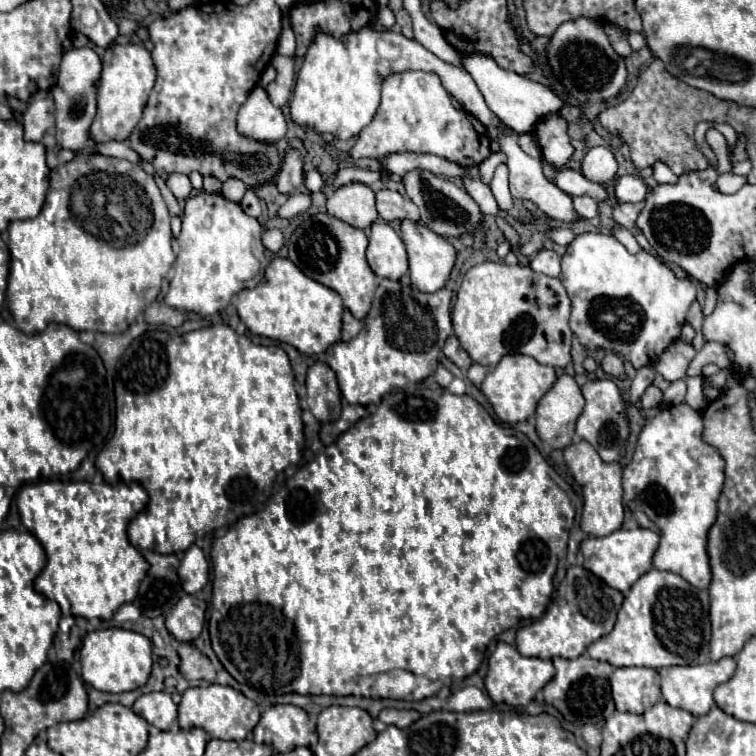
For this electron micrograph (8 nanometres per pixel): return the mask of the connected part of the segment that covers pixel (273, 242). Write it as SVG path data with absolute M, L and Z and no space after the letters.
M267 229L263 233L263 245L265 245L265 249L269 249L273 253L281 251L281 247L283 247L283 233L279 229Z

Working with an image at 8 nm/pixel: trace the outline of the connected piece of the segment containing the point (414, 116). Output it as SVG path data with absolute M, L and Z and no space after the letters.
M403 71L385 77L379 109L373 121L359 133L351 157L385 157L405 151L433 153L461 167L475 167L489 157L491 147L485 127L453 103L453 97L445 91L435 73Z

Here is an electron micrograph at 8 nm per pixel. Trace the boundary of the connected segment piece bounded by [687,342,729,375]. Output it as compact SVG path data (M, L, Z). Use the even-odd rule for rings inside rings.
M716 342L705 343L701 351L697 353L697 357L691 361L687 375L701 375L701 367L705 363L718 363L719 368L726 368L729 365L726 347L727 345Z

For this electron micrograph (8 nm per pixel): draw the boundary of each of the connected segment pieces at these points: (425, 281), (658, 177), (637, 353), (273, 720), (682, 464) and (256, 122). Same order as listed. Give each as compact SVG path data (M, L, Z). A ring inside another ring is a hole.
M401 221L401 231L403 231L403 243L407 247L407 255L409 255L411 283L417 289L421 289L423 293L435 293L435 291L443 289L451 277L451 269L453 269L455 259L457 259L453 245L445 237L433 233L427 225Z
M655 163L653 165L653 179L657 183L667 183L667 185L673 185L673 181L677 181L677 175L665 165L665 163Z
M581 233L567 247L561 259L561 283L565 285L571 299L571 331L579 339L579 343L589 349L605 349L621 355L635 369L653 365L657 357L679 339L681 327L685 323L685 315L689 305L693 303L697 289L689 279L677 279L663 263L659 263L649 253L641 251L631 255L613 235L605 233Z
M273 705L269 707L253 729L256 743L271 745L277 753L293 751L295 747L317 745L315 725L307 713L295 705Z
M687 403L669 405L647 419L635 453L623 469L623 501L641 527L653 529L661 537L653 565L659 571L681 575L697 589L707 589L711 583L707 533L717 519L723 469L725 461L719 451L703 441L701 413Z
M257 85L239 109L237 129L259 141L279 141L287 133L287 123L281 109L271 103L267 91Z

